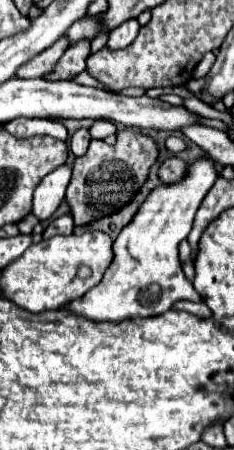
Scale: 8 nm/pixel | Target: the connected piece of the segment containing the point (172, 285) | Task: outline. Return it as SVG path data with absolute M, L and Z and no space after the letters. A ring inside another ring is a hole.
M200 156L188 166L186 176L180 182L160 184L150 190L134 218L118 234L114 242L114 260L104 274L104 280L80 300L72 300L64 310L94 322L122 322L158 316L170 310L176 300L202 302L202 296L192 282L184 278L178 260L178 244L190 234L194 214L216 178L216 162L210 156ZM156 286L160 286L160 292L156 292Z

